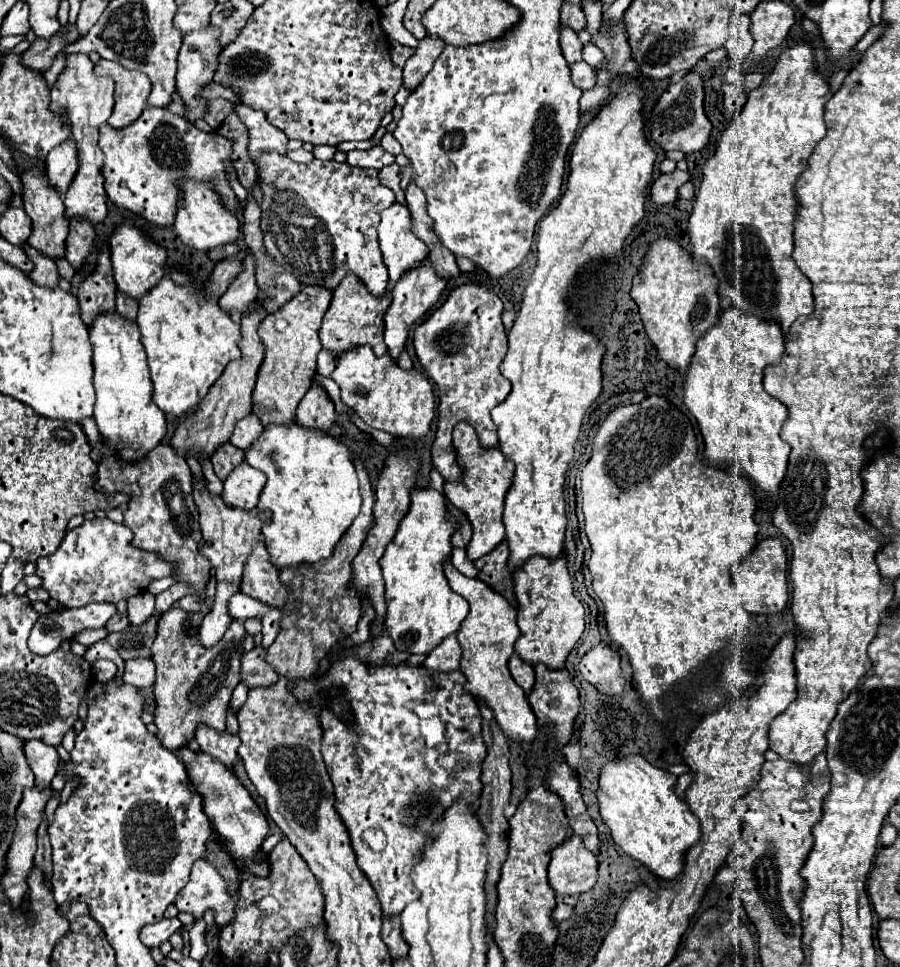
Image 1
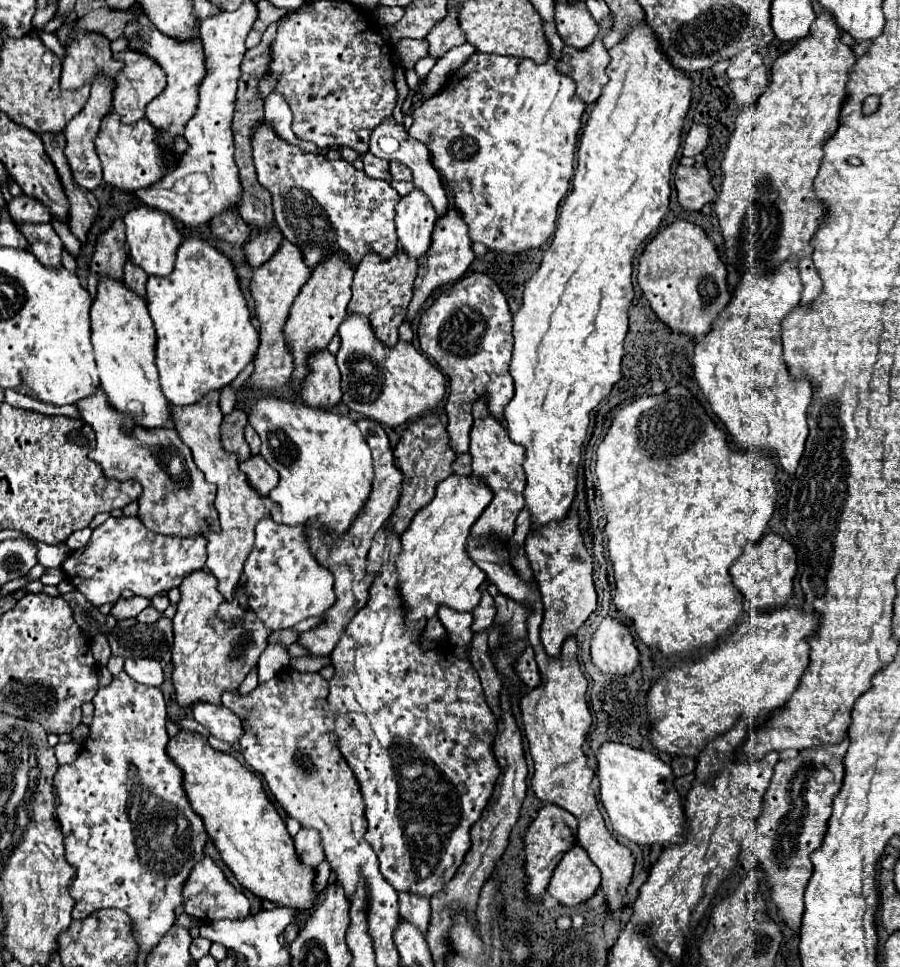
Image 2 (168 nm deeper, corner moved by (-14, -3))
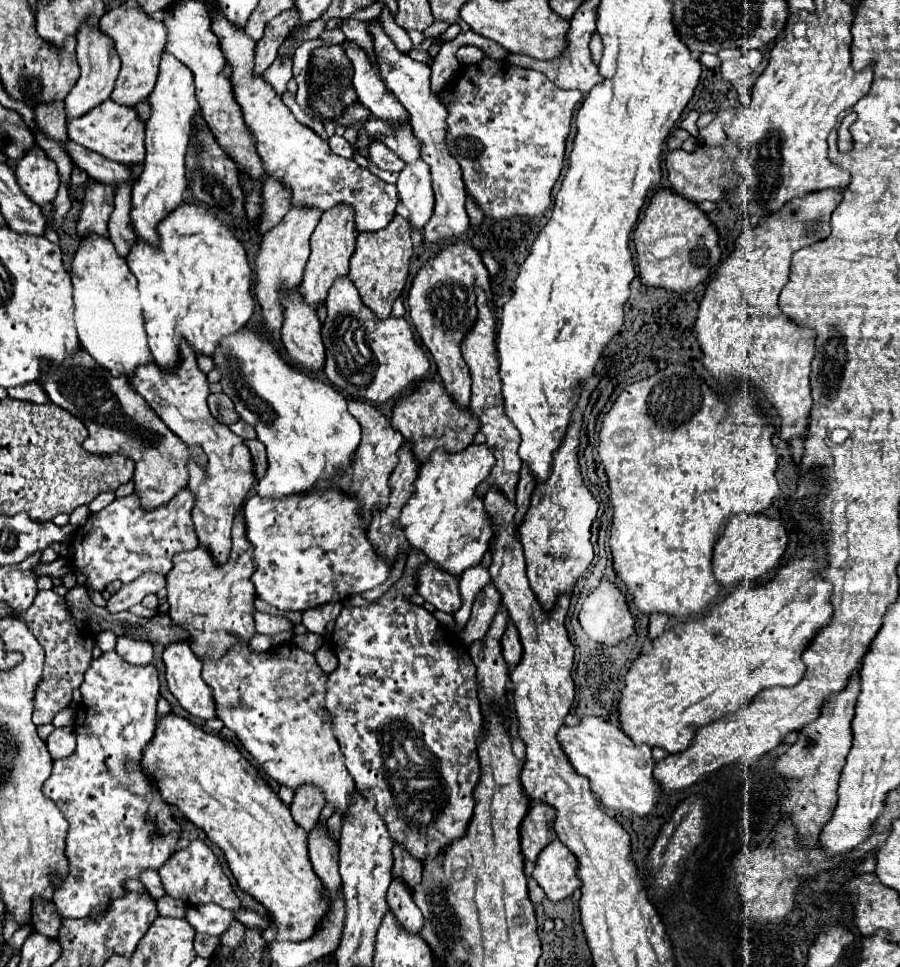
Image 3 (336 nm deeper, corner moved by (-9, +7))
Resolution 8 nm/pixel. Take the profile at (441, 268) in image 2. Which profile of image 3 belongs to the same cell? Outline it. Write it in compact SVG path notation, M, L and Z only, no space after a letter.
M368 22L370 32L374 36L374 50L380 60L380 76L386 84L386 88L394 94L394 98L406 108L410 114L410 126L414 130L414 136L420 140L420 158L430 166L432 172L432 186L436 196L436 206L430 222L422 230L422 248L428 250L430 246L436 246L446 240L458 240L470 226L468 214L466 214L466 190L462 184L462 172L458 162L446 152L444 144L444 132L446 132L446 108L440 104L440 98L432 94L430 90L430 66L412 60L410 56L402 54L394 42L384 34L380 24Z

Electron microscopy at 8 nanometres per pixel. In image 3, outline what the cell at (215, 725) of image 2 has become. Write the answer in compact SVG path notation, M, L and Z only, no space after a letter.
M174 642L164 650L166 680L174 698L192 716L202 720L216 718L216 702L212 688L202 680L202 662L186 642Z

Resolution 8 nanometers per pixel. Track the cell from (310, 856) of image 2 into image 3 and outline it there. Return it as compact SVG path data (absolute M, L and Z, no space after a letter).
M298 788L290 804L294 822L302 826L306 832L312 832L312 828L318 824L324 804L326 802L322 800L322 792L318 792L318 788Z

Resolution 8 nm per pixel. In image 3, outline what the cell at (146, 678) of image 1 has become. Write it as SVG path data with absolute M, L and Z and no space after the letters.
M128 636L118 638L116 652L134 666L146 666L154 662L154 650L150 644L142 644L140 640L130 640Z

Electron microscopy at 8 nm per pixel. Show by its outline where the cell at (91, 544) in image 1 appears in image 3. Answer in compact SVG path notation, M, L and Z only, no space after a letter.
M188 488L178 492L174 500L154 512L146 512L140 508L138 496L116 498L102 512L90 514L88 522L74 530L72 534L72 566L74 572L86 576L86 582L92 590L102 592L110 582L132 582L146 572L168 574L172 568L172 558L176 552L194 550L198 546L198 538L194 532L190 510L194 506L194 496Z

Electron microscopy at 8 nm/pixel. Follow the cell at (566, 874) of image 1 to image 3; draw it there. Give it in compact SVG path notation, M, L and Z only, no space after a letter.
M554 840L540 852L532 878L540 884L540 888L546 892L550 900L564 900L580 888L578 858L570 854L566 844Z

